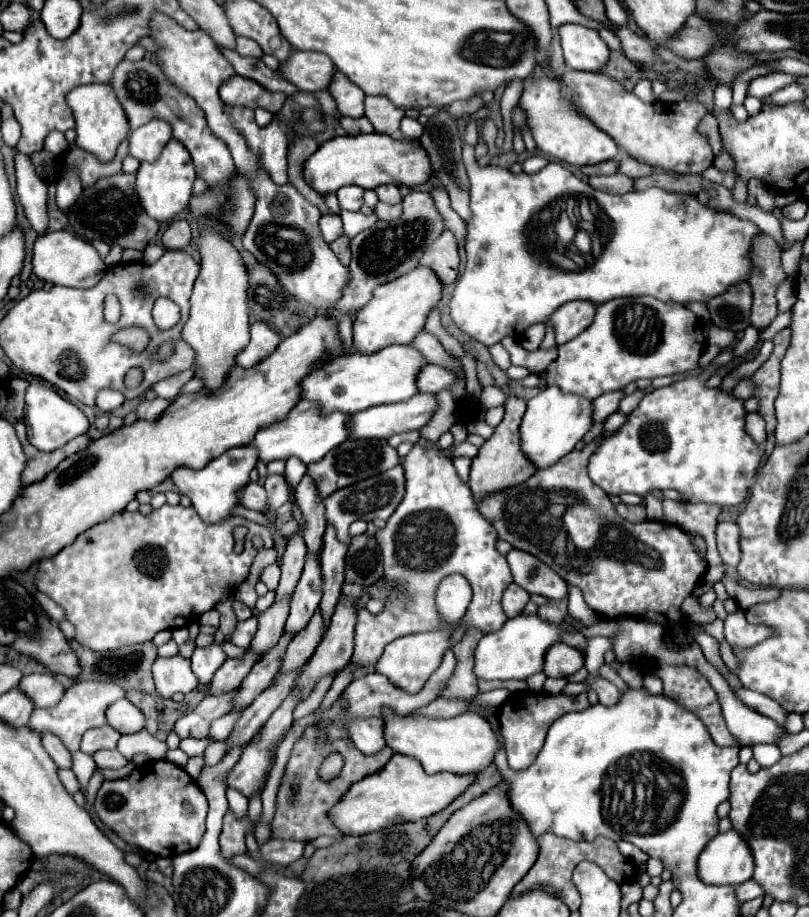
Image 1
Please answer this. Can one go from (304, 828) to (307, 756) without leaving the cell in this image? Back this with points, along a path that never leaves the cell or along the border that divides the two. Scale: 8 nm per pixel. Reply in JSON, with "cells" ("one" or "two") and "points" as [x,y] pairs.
{"cells":"one","points":[[303,792]]}

